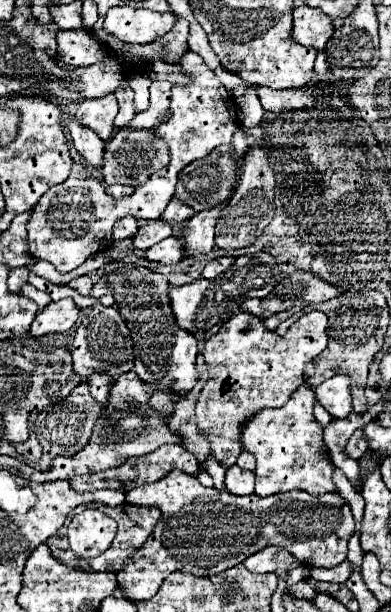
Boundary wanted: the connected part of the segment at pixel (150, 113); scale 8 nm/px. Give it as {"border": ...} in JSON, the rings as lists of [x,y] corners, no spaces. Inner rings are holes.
{"border":[[[153,82],[149,88],[150,105],[129,124],[129,128],[155,128],[160,120],[170,117],[171,82]]]}

